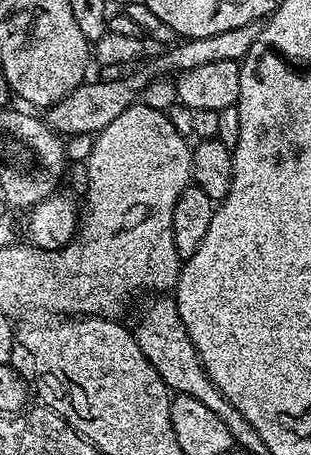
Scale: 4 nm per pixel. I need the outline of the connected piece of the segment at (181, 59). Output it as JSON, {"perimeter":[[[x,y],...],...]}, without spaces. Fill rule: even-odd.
{"perimeter":[[[251,22],[242,24],[242,28],[230,28],[230,32],[218,32],[218,36],[204,36],[202,38],[189,38],[177,41],[167,47],[164,54],[156,54],[141,70],[133,69],[125,78],[118,80],[85,80],[80,86],[74,88],[64,99],[46,110],[46,121],[48,126],[61,136],[71,136],[78,133],[99,134],[106,124],[110,124],[126,108],[130,108],[132,103],[141,97],[144,89],[154,79],[164,75],[175,76],[183,70],[199,68],[202,64],[211,64],[214,60],[234,60],[240,62],[250,52],[254,40],[262,32],[264,22]]]}

